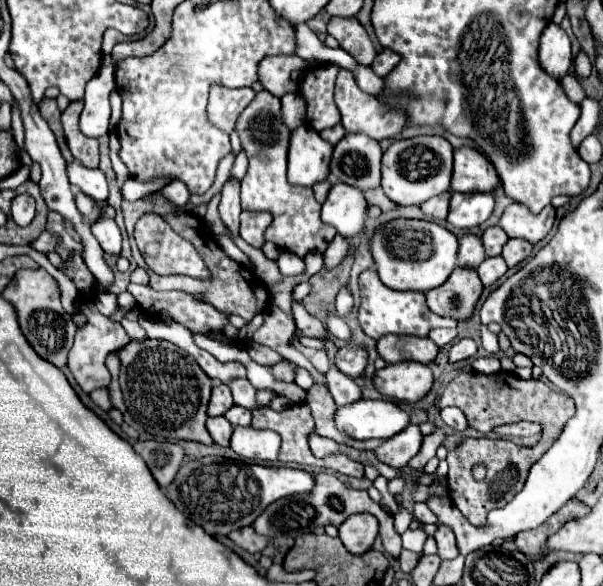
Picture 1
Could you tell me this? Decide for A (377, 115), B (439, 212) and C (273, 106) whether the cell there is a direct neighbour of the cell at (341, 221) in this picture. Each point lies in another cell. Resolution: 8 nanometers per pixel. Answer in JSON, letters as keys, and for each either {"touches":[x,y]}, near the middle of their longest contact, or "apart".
{"A":"apart","B":"apart","C":{"touches":[325,222]}}

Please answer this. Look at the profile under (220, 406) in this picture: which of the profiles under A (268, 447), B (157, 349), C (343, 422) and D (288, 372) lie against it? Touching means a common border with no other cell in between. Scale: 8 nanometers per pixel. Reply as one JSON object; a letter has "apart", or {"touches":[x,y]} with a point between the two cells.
{"A":"apart","B":{"touches":[209,400]},"C":"apart","D":"apart"}

